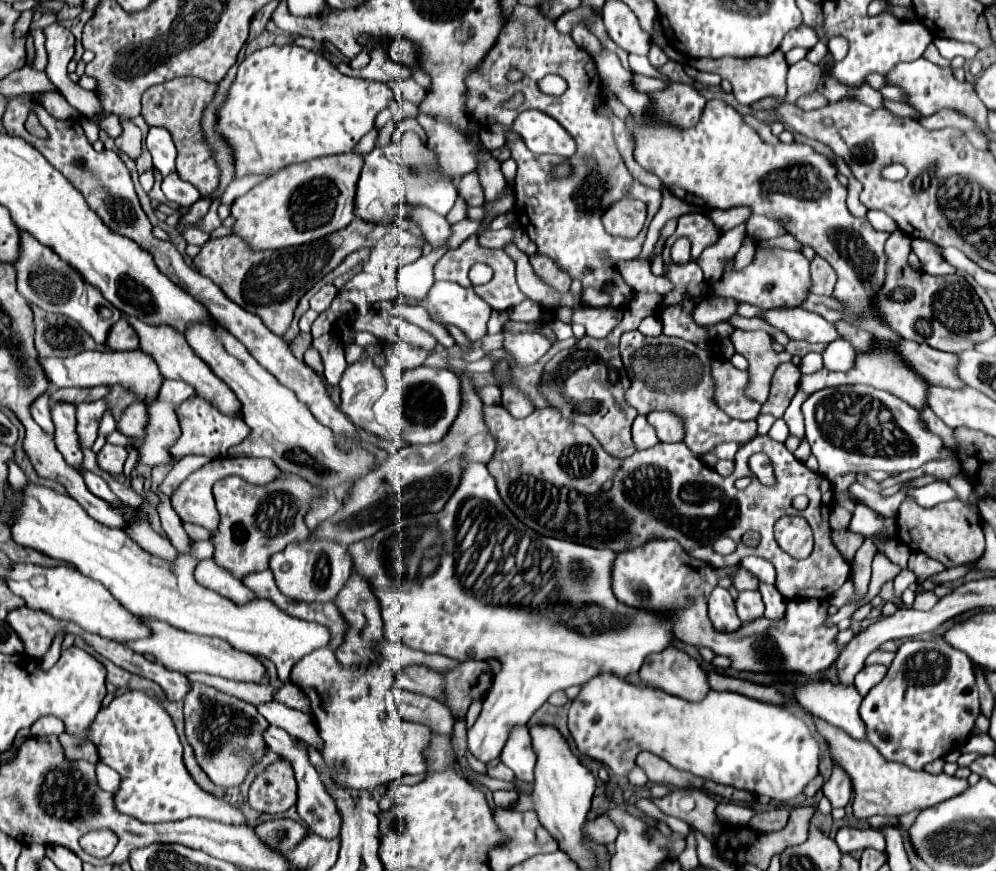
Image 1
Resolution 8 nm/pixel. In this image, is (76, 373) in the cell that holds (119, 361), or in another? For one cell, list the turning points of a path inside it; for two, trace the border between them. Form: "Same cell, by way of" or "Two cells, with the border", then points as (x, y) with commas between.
Same cell, by way of (97, 369)

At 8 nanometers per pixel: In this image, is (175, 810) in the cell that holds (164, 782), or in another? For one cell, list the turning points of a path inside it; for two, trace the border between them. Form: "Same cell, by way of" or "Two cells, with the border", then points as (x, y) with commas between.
Same cell, by way of (173, 801), (180, 808)

